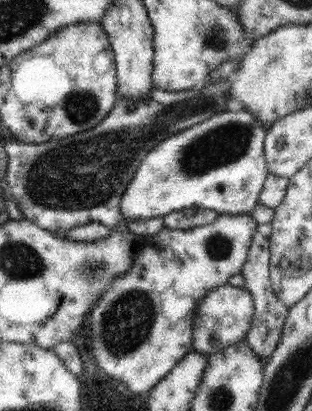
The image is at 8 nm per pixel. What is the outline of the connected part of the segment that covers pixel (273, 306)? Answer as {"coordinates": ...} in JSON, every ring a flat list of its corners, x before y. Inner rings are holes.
{"coordinates":[[255,231,251,237,250,251,247,253,246,261,240,272,245,278,244,288,251,293,254,302,251,328,248,328,246,339,243,342,264,361,275,352,275,347,281,340,282,326,288,313,286,304,278,299,270,281,269,248,271,248,269,238]]}

